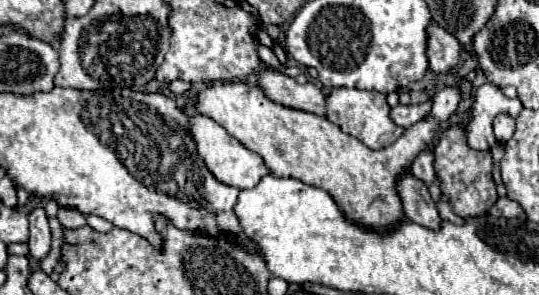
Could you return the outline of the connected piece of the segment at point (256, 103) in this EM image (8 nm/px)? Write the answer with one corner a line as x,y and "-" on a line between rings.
214,82
196,94
194,106
196,114
216,120
248,150
260,154
274,176
298,178
304,184
330,192
350,220
384,232
404,216
402,202
394,190
398,176
410,168
414,156
426,148
428,142
432,142
438,124
456,110
458,102
460,90
452,86
442,88
434,96
430,116
410,126
404,136
382,150
366,148
354,136
340,132
340,128
336,128
336,124
324,116
300,112
296,108
284,108
282,104
268,100
260,86
248,86
244,82

